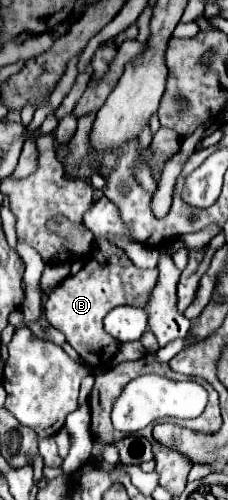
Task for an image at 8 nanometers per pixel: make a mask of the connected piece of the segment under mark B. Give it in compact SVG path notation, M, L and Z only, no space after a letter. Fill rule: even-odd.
M98 240L88 254L86 264L74 276L64 278L50 294L44 304L50 326L58 328L68 344L80 354L82 362L92 364L96 370L106 370L118 352L118 342L104 330L104 316L122 304L146 306L156 286L158 270L144 270L124 254L124 250L112 246L108 240Z

